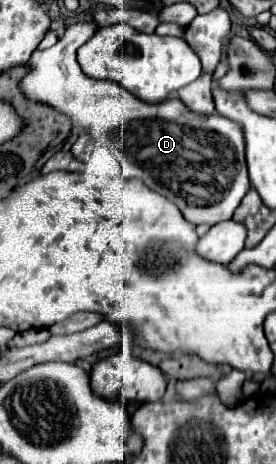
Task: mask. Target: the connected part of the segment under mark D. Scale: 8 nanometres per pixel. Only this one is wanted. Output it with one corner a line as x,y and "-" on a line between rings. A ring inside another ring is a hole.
94,22
74,24
52,48
36,50
26,64
28,72
20,80
22,94
28,100
66,114
72,124
90,134
96,144
116,154
124,178
140,178
150,190
174,202
188,222
214,226
222,220
230,220
244,194
250,190
242,128
218,114
194,114
182,106
178,98
146,104
116,82
86,76
76,62
76,48
94,32
-
182,170
192,170
192,192
182,192
178,180
178,172

